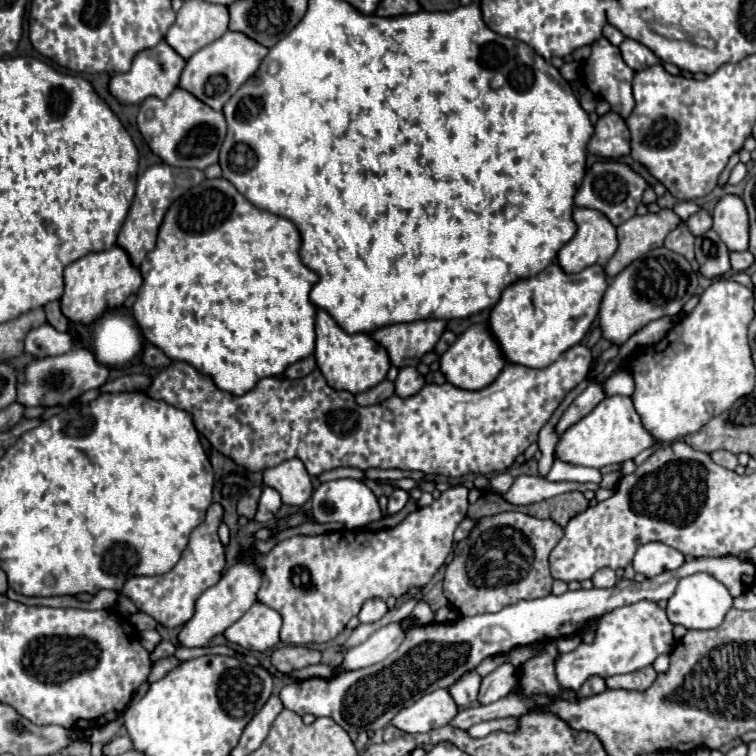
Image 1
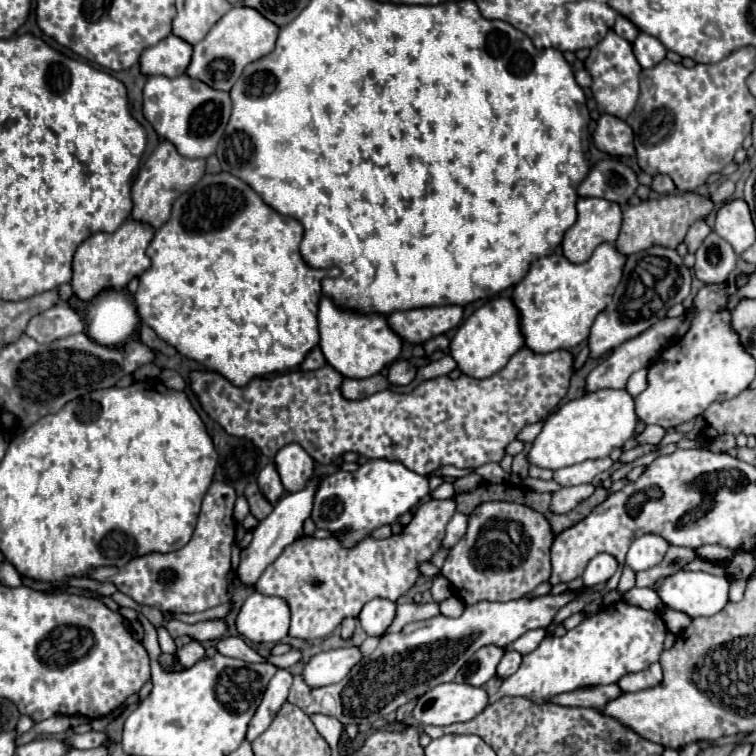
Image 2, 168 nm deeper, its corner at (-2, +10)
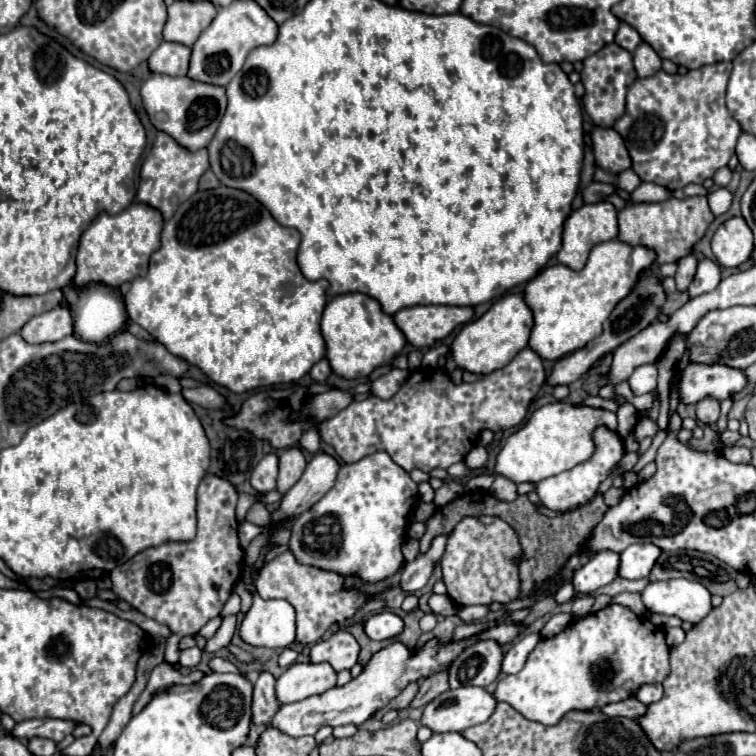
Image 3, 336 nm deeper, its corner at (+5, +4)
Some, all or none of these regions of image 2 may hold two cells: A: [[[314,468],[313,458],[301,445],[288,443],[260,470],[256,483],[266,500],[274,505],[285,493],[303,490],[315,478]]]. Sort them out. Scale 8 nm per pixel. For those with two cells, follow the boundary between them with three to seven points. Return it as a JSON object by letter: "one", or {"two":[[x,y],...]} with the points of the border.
{"A":{"two":[[273,461],[279,477],[285,492]]}}

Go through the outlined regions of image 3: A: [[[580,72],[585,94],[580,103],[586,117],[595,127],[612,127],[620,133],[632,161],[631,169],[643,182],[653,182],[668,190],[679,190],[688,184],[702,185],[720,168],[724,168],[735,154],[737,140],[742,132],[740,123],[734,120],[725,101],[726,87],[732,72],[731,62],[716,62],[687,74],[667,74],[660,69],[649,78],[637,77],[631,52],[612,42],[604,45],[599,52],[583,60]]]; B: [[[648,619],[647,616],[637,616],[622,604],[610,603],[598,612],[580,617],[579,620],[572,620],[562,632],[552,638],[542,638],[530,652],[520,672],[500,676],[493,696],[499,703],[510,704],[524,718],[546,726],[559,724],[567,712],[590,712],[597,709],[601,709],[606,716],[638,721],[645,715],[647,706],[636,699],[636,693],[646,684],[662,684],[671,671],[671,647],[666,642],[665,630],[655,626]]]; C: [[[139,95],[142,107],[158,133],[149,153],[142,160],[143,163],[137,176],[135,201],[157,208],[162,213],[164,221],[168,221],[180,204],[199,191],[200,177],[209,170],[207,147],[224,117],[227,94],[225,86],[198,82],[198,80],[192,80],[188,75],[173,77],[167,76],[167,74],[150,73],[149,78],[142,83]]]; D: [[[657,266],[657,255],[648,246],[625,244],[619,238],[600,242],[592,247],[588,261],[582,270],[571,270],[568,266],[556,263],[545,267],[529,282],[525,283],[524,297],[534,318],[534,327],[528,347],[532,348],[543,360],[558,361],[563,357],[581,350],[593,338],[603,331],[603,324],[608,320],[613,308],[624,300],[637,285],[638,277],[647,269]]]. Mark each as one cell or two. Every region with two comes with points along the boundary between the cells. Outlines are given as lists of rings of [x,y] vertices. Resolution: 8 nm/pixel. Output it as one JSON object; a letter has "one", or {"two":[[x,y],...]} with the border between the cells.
{"A":{"two":[[637,77],[627,88],[625,110],[610,126]]},"B":{"two":[[635,697],[628,697],[608,703],[600,708]]},"C":{"two":[[158,131],[166,131],[181,145],[190,150],[206,147]]},"D":"one"}

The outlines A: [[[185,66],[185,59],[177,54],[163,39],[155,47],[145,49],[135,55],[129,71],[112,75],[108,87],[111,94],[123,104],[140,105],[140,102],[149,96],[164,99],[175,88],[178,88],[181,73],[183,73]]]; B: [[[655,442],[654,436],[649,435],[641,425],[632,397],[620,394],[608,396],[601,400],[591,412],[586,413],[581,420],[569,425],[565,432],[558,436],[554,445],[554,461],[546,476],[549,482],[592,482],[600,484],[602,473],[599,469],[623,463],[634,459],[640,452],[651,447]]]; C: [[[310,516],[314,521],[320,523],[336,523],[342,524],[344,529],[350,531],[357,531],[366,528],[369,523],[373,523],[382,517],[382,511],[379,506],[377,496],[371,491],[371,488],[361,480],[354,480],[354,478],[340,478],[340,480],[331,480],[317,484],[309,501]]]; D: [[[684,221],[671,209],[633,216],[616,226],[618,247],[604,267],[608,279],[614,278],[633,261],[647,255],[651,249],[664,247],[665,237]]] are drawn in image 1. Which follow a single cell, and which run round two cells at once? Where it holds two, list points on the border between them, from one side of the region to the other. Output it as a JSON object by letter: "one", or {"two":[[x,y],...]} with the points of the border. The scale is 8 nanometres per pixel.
{"A":"one","B":{"two":[[554,459],[560,459],[563,462],[578,466],[595,467],[598,469]]},"C":"one","D":"one"}

